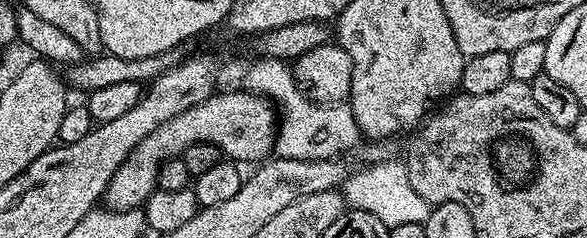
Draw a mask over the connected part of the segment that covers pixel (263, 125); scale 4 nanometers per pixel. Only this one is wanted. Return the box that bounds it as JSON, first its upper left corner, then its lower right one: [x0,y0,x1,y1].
[104,89,279,210]

